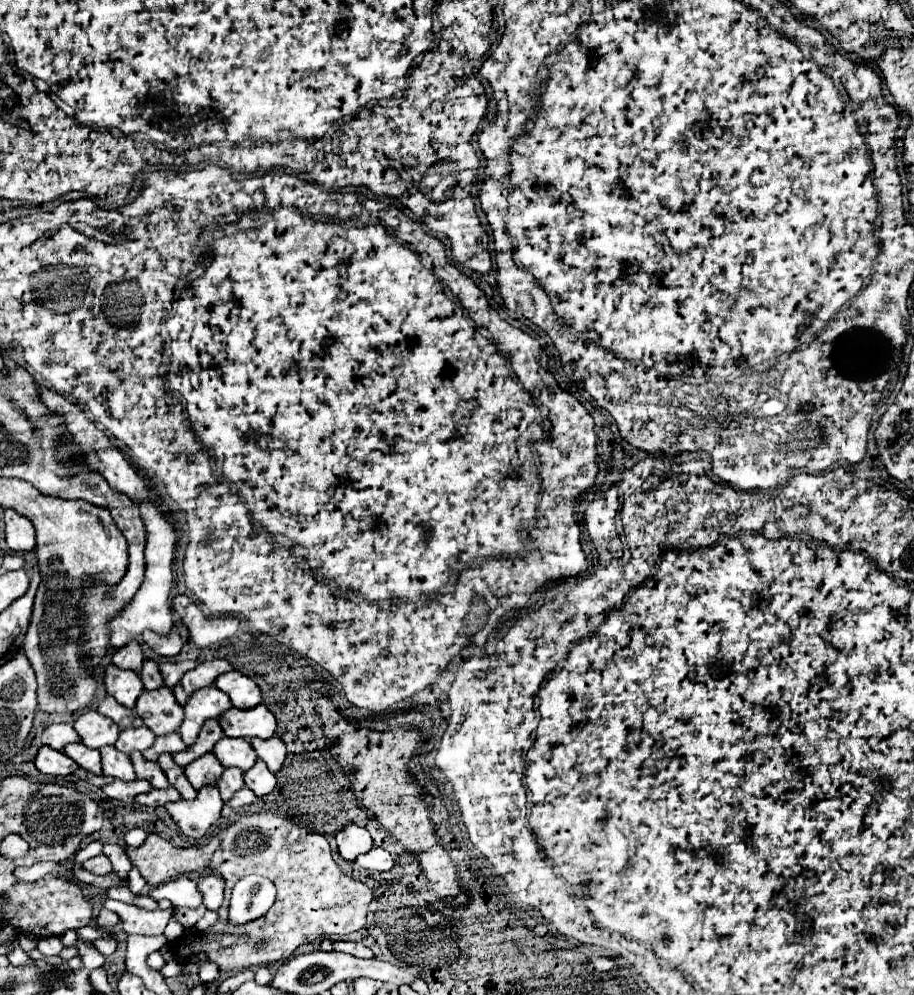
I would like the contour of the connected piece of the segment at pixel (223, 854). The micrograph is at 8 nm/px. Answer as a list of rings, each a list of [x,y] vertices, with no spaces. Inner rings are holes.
[[[259,812],[243,816],[239,822],[221,830],[217,838],[219,846],[211,854],[207,868],[213,868],[225,878],[225,902],[219,908],[217,924],[202,937],[211,941],[216,935],[223,933],[248,936],[248,941],[236,945],[236,948],[225,950],[217,947],[215,941],[203,946],[202,952],[205,956],[207,954],[208,961],[215,963],[223,972],[239,972],[261,964],[269,966],[273,962],[287,960],[301,944],[323,940],[327,936],[351,934],[365,926],[373,894],[365,884],[345,876],[339,870],[331,856],[331,848],[325,834],[317,834],[303,826],[297,826],[295,822],[279,814]],[[247,874],[259,874],[275,882],[275,912],[267,912],[263,918],[257,918],[257,922],[232,926],[227,922],[229,894],[235,882]]]

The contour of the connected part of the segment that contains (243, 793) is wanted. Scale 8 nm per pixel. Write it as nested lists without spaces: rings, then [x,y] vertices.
[[[243,788],[243,790],[239,790],[227,804],[225,804],[225,810],[223,810],[223,816],[229,816],[229,814],[233,814],[235,810],[239,810],[239,808],[243,808],[243,806],[249,806],[249,804],[253,804],[257,800],[257,796],[249,790],[249,788]]]

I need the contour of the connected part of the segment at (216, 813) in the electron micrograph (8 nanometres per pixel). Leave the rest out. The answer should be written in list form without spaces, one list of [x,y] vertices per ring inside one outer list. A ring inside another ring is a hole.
[[[203,786],[195,800],[171,802],[165,808],[185,836],[201,838],[221,818],[223,804],[217,786]]]

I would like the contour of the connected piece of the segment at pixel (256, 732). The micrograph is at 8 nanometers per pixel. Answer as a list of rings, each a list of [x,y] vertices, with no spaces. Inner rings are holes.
[[[259,704],[251,710],[231,708],[223,716],[219,716],[219,724],[221,724],[225,736],[245,738],[245,740],[251,740],[251,738],[267,740],[267,738],[275,736],[275,730],[277,730],[275,716],[263,704]]]

